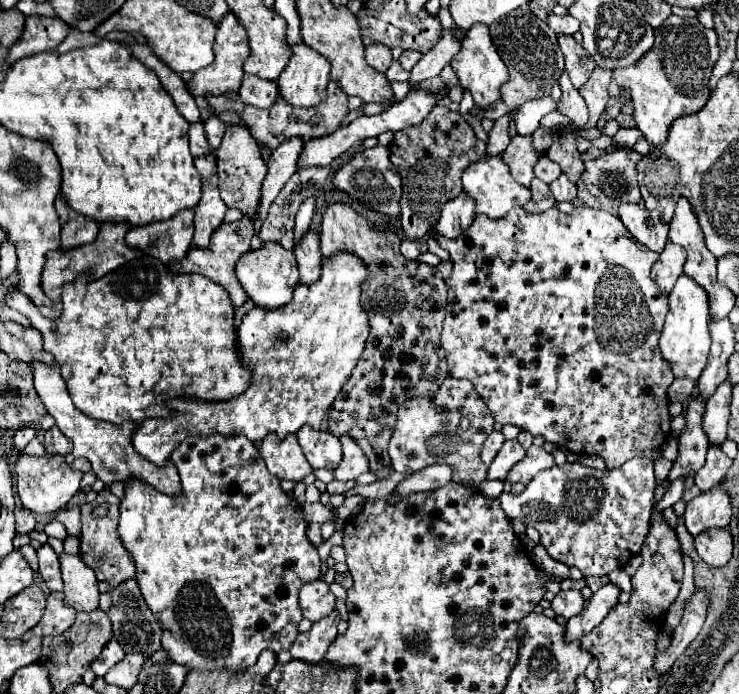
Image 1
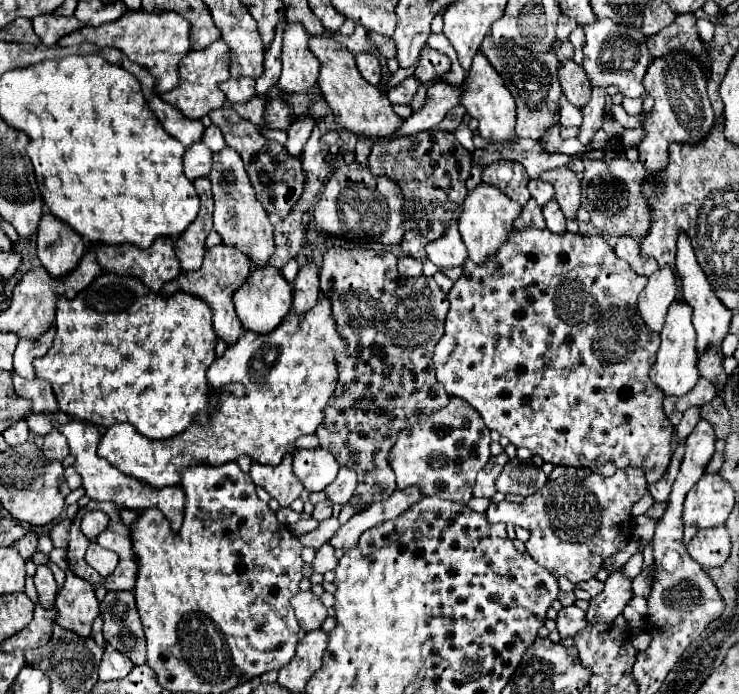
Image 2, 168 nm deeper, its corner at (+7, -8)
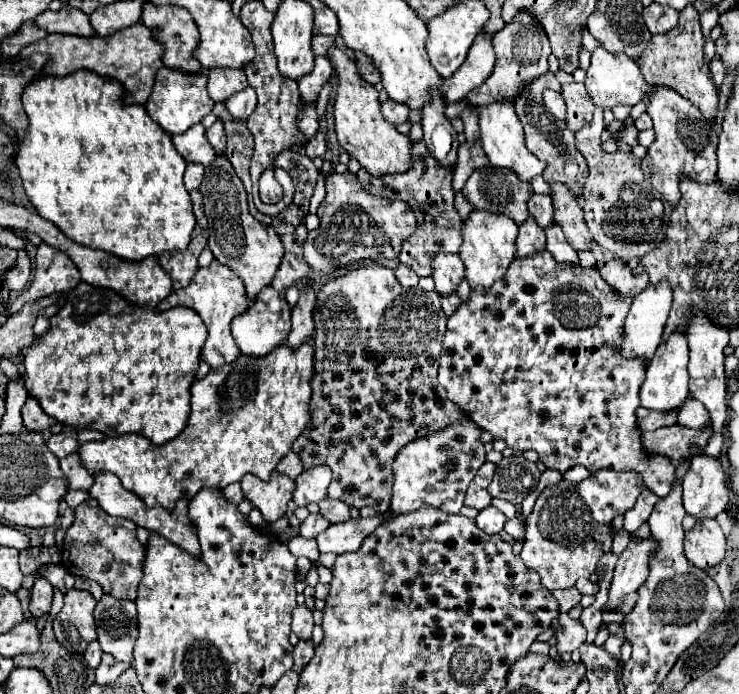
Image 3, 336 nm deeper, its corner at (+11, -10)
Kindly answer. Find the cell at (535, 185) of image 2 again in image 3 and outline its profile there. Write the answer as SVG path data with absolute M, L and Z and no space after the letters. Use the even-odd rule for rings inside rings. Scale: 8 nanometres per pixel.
M535 194L535 196L529 200L529 214L533 216L533 220L535 220L541 228L553 226L553 202L551 202L551 196Z

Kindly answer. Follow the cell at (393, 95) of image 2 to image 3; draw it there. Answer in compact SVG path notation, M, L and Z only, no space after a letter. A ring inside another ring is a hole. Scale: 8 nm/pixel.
M387 100L383 106L381 106L381 112L383 112L383 118L391 124L401 124L409 118L409 108L405 108L405 104L397 104L393 100Z

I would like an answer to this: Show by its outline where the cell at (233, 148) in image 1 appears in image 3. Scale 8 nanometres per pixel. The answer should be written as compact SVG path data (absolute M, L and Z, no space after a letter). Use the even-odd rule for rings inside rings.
M217 156L217 160L209 168L205 168L205 178L201 182L199 192L203 194L205 216L209 222L209 248L215 260L231 268L243 280L247 296L255 300L257 294L271 284L277 268L281 266L281 238L273 232L273 228L261 224L249 214L243 182L235 174L229 160L225 160L223 156Z

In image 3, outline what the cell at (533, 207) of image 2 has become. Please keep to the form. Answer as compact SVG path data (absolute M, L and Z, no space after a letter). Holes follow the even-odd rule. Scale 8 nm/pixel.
M529 216L525 224L519 226L517 236L517 258L527 258L545 250L545 232L537 228L537 222Z

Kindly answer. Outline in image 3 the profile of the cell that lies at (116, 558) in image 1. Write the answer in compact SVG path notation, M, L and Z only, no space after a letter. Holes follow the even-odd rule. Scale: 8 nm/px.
M83 502L75 508L75 522L65 532L63 542L63 568L71 576L89 578L101 584L103 592L115 598L135 600L137 586L143 578L145 546L135 538L135 524L131 520L121 520L109 516L99 506L89 506Z

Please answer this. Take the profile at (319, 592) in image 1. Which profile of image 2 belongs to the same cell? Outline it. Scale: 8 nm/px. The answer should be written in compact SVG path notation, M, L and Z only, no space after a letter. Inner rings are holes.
M311 590L295 594L291 598L291 606L293 606L295 616L299 620L299 626L305 632L321 628L323 622L325 622L325 618L327 618L327 608L319 600L319 596L315 596Z

